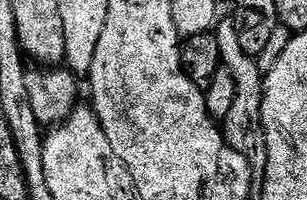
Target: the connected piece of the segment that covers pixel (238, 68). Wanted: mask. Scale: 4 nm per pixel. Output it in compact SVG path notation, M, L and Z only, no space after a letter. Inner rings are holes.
M220 20L213 32L217 39L217 47L221 47L222 68L227 69L229 75L233 75L233 83L237 85L237 95L233 98L233 107L229 110L227 118L221 122L223 140L227 142L228 149L234 149L242 157L247 158L254 180L261 183L265 179L265 167L267 166L267 144L261 119L265 73L259 68L258 60L251 57L249 51L245 51L245 47L241 47L239 26L235 24L234 20Z

